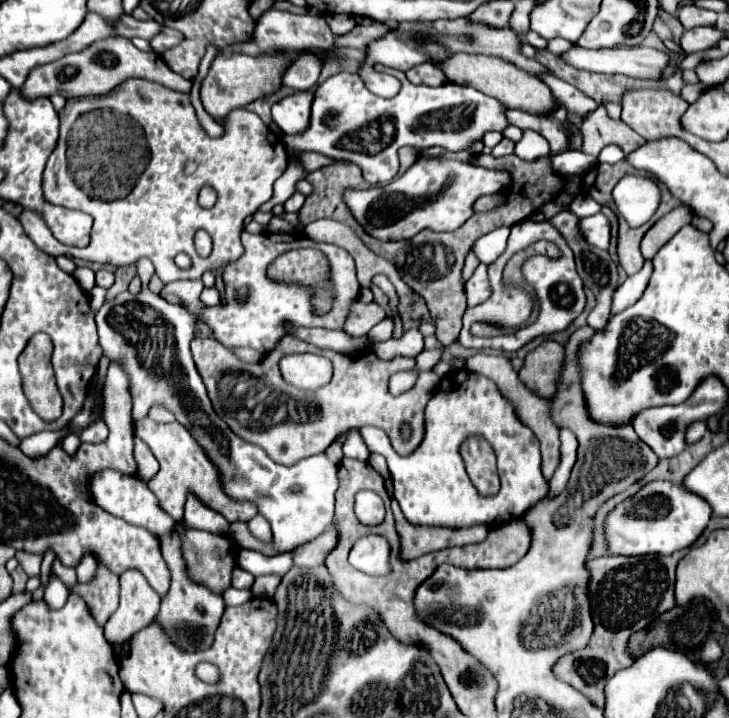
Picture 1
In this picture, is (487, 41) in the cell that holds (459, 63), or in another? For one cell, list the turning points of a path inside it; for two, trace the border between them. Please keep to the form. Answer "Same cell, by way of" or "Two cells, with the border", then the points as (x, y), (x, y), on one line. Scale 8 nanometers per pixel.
Two cells, with the border (436, 61), (443, 59), (444, 56), (459, 53), (485, 54), (506, 59), (508, 62), (513, 62), (516, 66), (522, 67), (522, 70), (537, 75)

